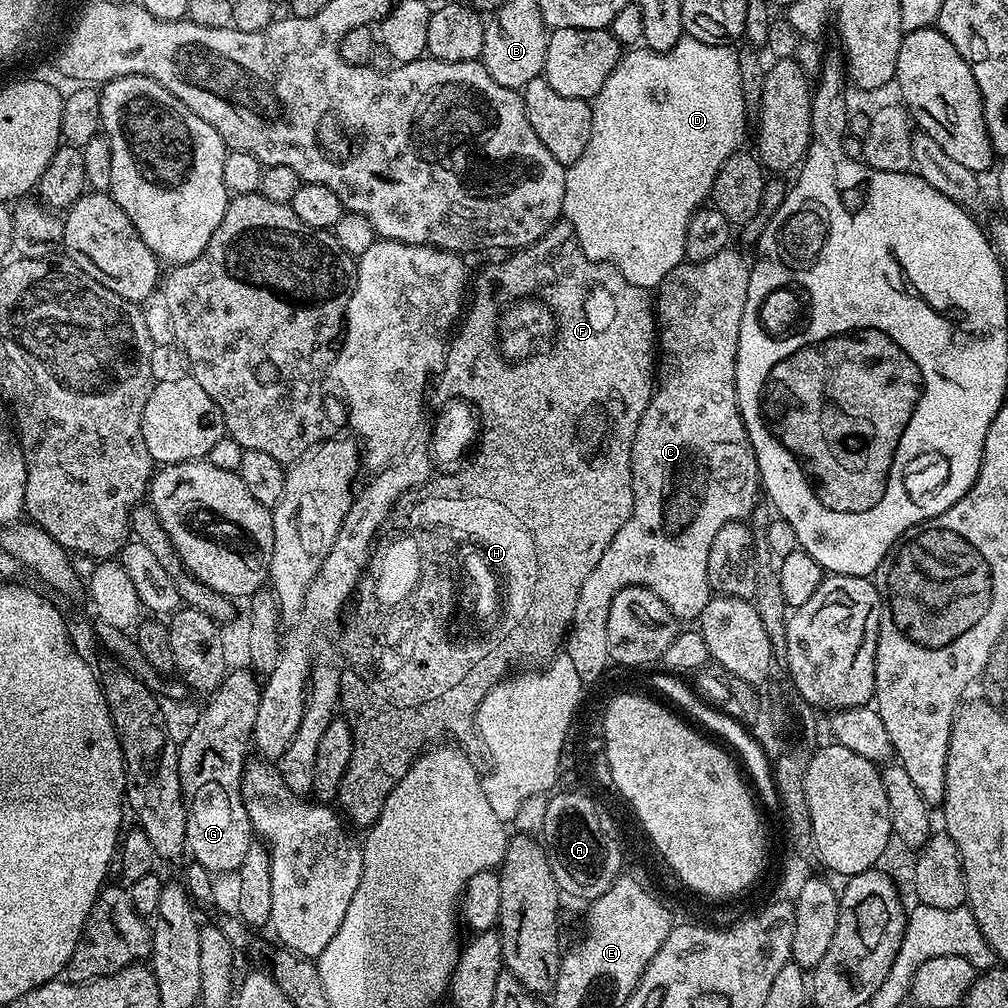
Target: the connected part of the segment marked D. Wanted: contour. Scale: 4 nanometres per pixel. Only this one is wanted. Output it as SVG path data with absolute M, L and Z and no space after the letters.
M685 35L668 52L653 52L647 46L636 46L625 51L619 64L606 78L602 90L591 101L592 105L592 137L586 142L586 150L582 150L582 158L578 162L567 165L566 194L564 195L563 219L571 224L576 241L582 246L586 258L601 260L604 264L612 264L630 282L639 288L659 289L678 265L685 263L686 234L692 216L705 207L712 195L714 178L718 170L735 152L741 151L744 131L748 128L750 113L743 104L742 85L738 72L739 54L735 47L727 44L707 44L698 42L692 36Z

